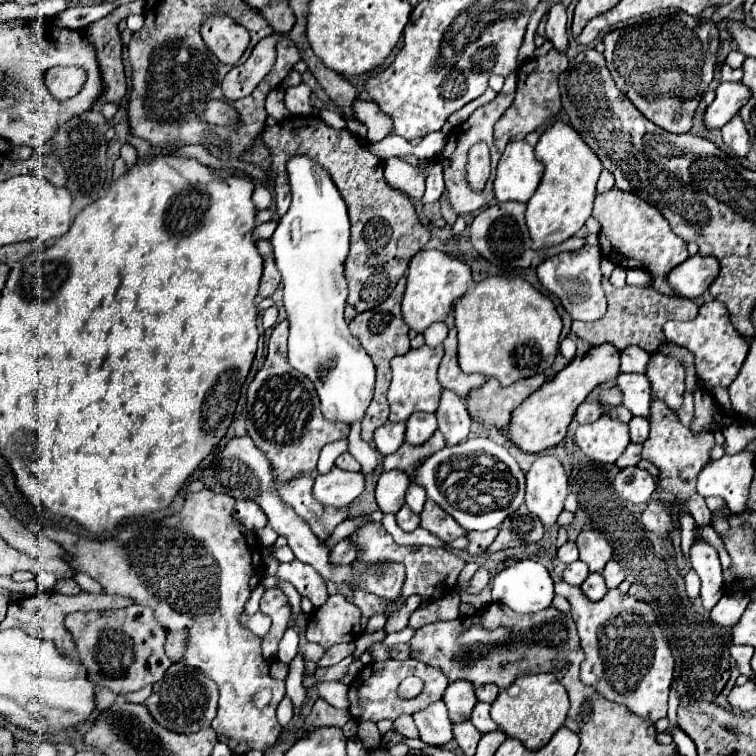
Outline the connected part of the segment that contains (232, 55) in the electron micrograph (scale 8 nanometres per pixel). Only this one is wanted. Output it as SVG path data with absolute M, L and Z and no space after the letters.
M219 14L203 22L201 36L207 48L221 60L223 64L237 64L250 42L248 31L231 18Z

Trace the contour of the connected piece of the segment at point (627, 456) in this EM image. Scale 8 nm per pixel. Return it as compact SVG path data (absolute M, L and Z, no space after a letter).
M629 444L615 464L619 468L625 468L625 466L637 466L639 460L641 460L641 444Z

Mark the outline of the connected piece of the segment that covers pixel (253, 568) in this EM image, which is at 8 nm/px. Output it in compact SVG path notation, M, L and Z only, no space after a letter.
M211 490L189 494L179 514L163 520L141 518L133 524L127 524L123 530L119 530L119 534L115 534L113 546L105 546L99 540L75 536L71 532L41 530L41 534L61 544L71 558L67 560L71 568L89 574L103 586L107 594L127 596L135 604L153 608L157 620L169 632L187 630L181 664L199 668L219 688L219 708L211 726L217 732L219 742L227 744L233 754L247 754L249 750L265 752L273 748L273 744L277 744L283 728L275 718L275 710L285 696L285 682L269 676L269 666L261 656L261 638L249 632L239 620L251 596L251 590L261 582L265 574L265 564L259 550L261 542L233 516L235 502L237 500L233 500L233 496L215 494Z

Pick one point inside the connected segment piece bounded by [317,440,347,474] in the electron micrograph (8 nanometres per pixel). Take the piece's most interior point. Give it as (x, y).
(331, 451)

